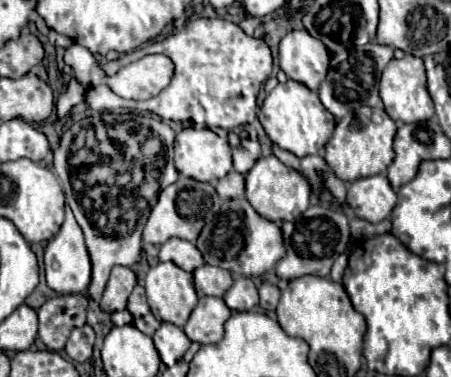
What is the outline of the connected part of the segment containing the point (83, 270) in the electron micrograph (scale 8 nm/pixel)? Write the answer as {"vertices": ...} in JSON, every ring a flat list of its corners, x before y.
{"vertices":[[66,205,64,223,58,235,50,239,44,249,44,265,46,265,48,287,54,289,56,293,80,293,90,283,90,257,84,245,84,235,68,205]]}

